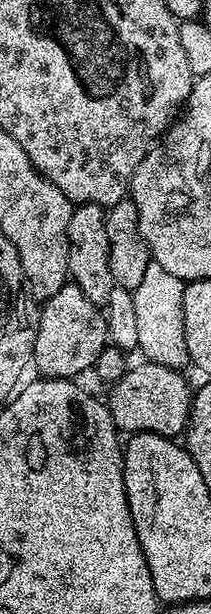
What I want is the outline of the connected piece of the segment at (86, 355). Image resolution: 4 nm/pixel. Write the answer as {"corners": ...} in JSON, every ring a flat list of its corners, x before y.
{"corners":[[67,284,56,292,56,296,45,299,41,303,38,316,38,331,34,345,33,365,38,365,38,374,44,378,77,379,91,369,100,356,100,352,108,344,106,320,103,311,80,288]]}

